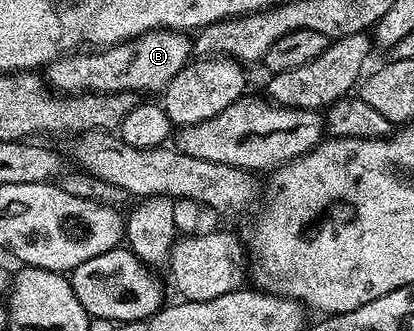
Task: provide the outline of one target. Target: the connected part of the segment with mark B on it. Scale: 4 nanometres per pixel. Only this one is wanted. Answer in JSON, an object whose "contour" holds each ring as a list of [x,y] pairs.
{"contour":[[[154,28],[152,32],[145,32],[125,40],[121,44],[113,44],[109,48],[100,50],[77,50],[53,61],[44,69],[43,76],[50,89],[61,94],[108,94],[111,92],[144,92],[164,93],[165,88],[190,63],[193,56],[193,41],[186,33],[173,32],[169,28]]]}

